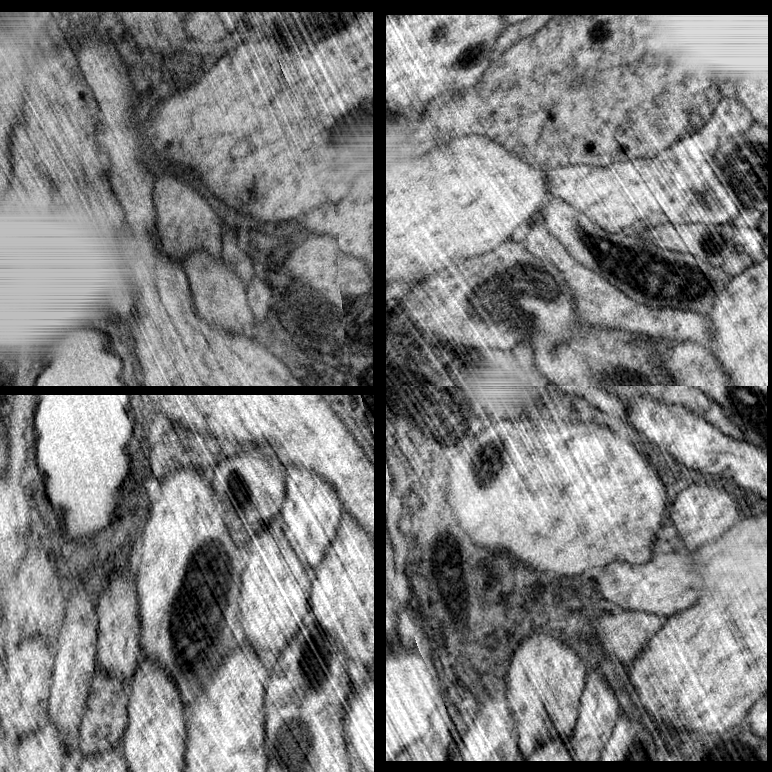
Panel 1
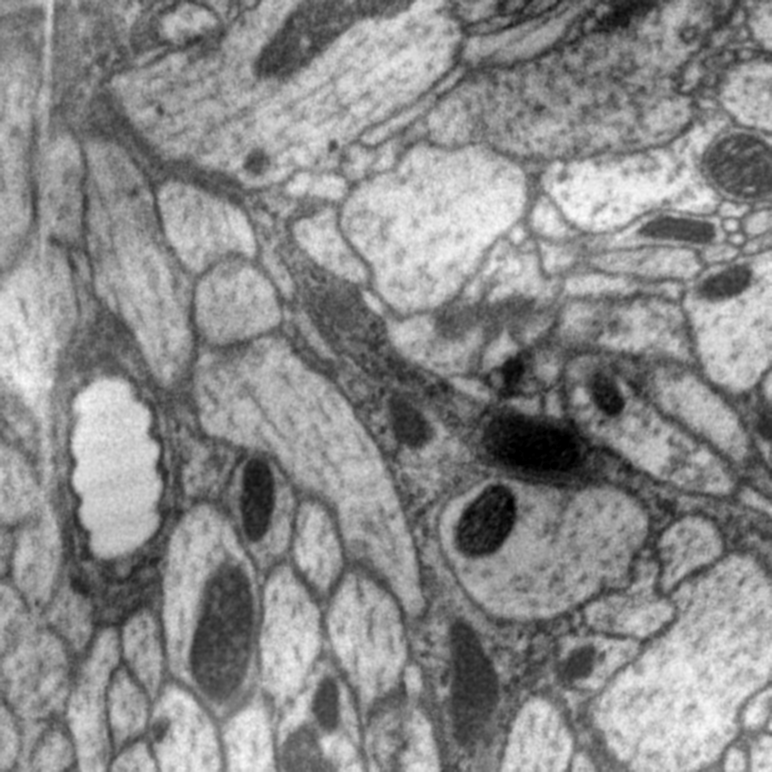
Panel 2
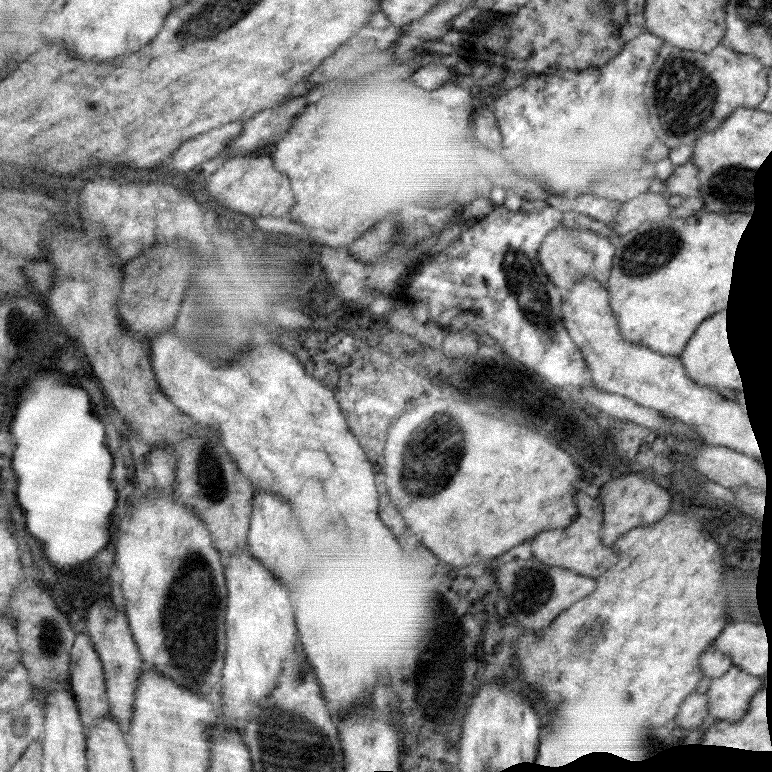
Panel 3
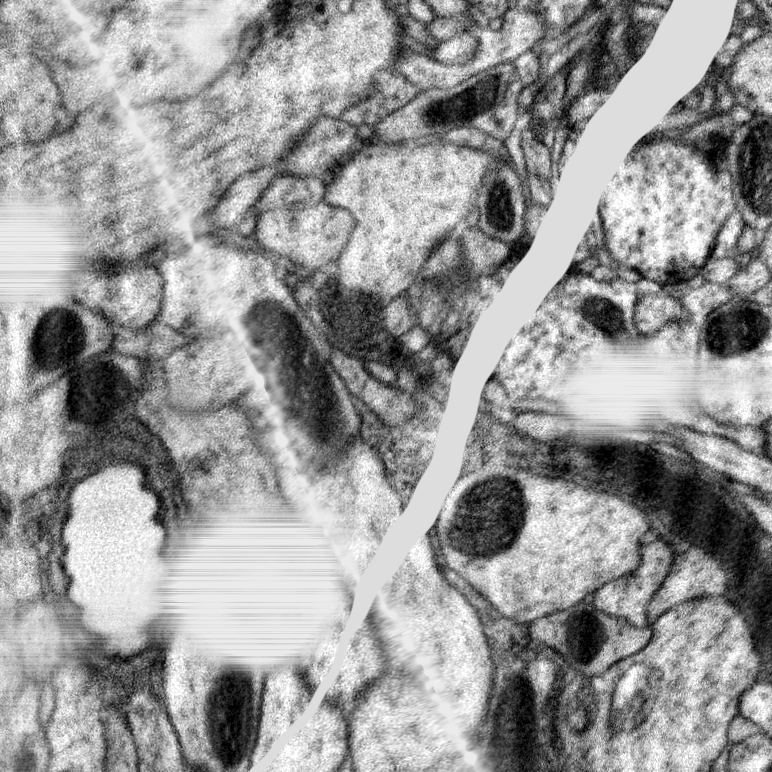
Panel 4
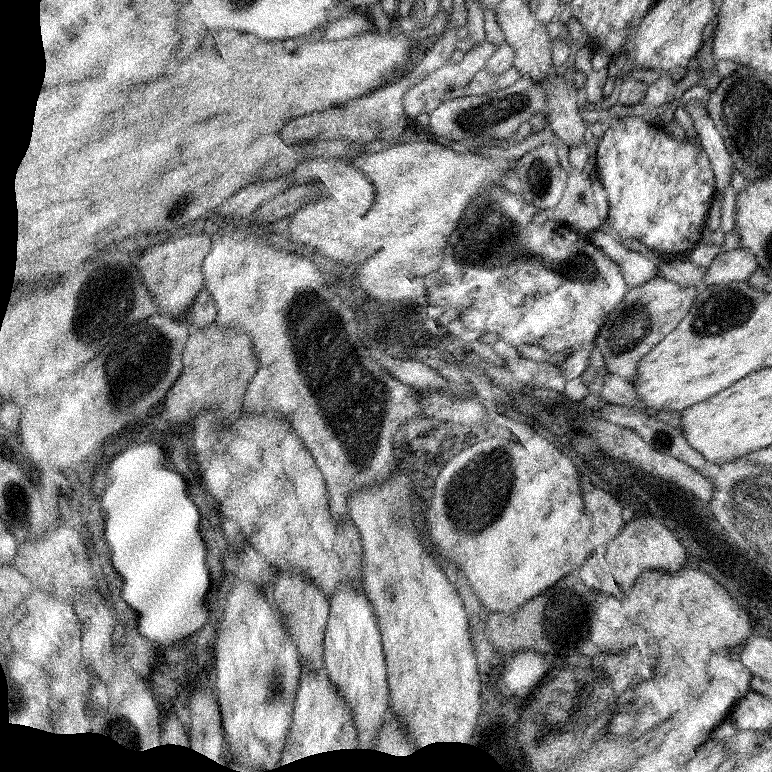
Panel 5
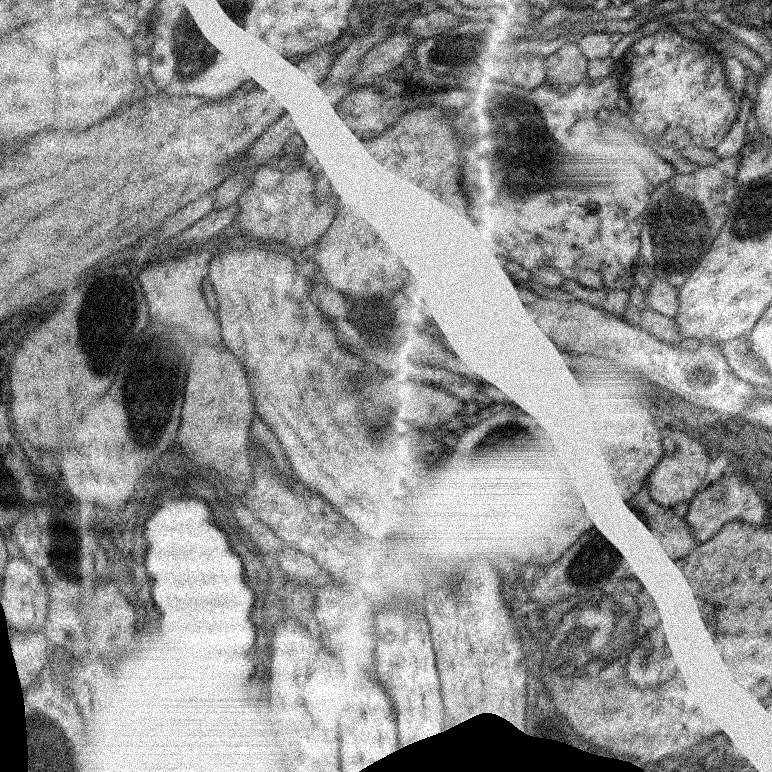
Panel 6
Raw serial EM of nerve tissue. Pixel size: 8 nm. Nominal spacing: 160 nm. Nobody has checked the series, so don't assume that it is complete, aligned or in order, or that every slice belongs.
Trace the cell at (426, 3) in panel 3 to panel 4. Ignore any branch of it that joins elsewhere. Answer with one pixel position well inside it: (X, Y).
(458, 50)

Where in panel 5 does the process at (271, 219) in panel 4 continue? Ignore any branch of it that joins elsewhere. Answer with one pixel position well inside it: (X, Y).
(349, 229)

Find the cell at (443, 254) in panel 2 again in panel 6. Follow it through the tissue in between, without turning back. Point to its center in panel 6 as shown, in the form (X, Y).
(369, 245)

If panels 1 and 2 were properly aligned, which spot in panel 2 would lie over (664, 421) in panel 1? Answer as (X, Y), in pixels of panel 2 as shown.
(660, 437)

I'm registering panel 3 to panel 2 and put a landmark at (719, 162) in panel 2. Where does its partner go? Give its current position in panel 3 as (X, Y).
(660, 98)

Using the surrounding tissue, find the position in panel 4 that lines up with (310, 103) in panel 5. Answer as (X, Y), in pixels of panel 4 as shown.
(244, 159)

